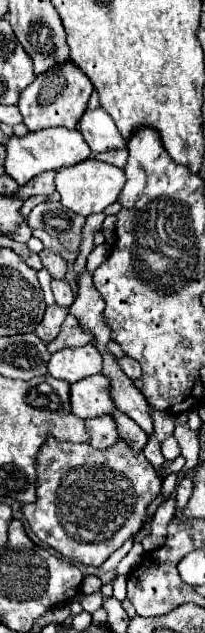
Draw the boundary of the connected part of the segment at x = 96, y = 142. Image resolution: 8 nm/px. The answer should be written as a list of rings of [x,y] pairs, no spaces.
[[[103,108],[85,110],[79,122],[79,132],[83,134],[85,142],[89,144],[93,154],[113,150],[113,148],[127,148],[127,142],[119,134],[113,118]]]

